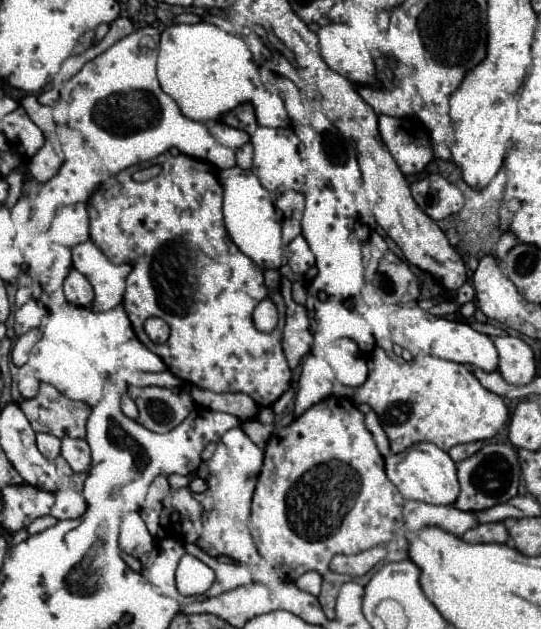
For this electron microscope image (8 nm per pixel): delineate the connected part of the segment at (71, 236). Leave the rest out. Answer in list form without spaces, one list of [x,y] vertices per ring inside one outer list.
[[[84,203],[66,205],[54,217],[54,243],[74,247],[88,239],[88,213]]]

